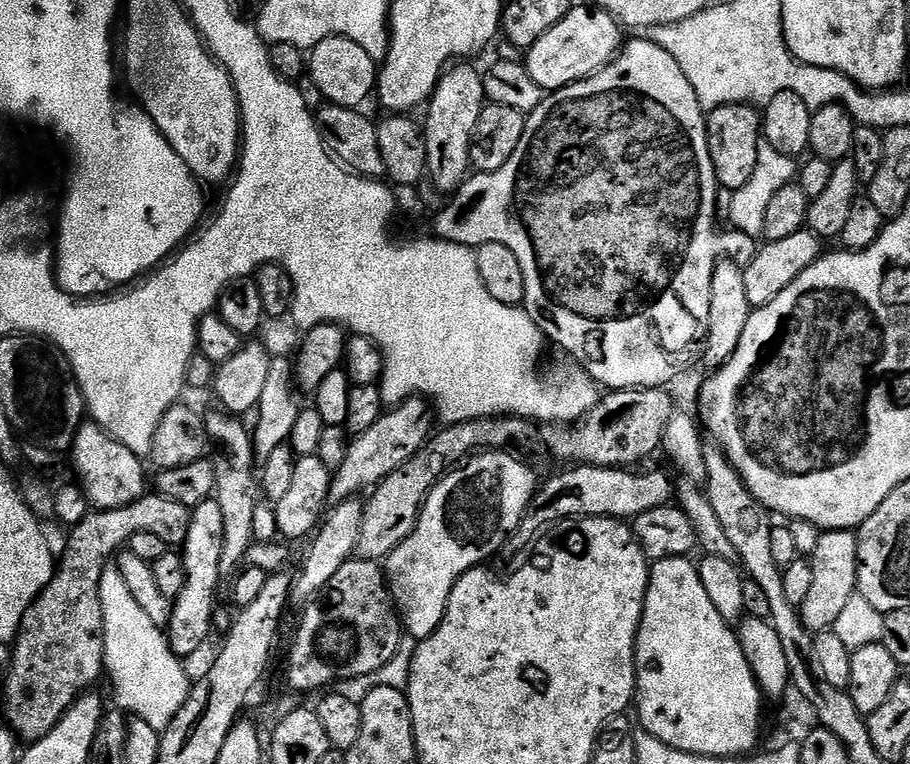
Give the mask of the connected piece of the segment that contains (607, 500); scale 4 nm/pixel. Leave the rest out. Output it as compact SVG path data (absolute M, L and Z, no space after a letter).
M593 464L568 466L560 471L564 472L550 477L545 484L543 481L537 487L523 520L508 537L506 552L510 555L516 556L528 547L531 549L561 520L577 516L609 516L611 520L628 522L638 514L646 514L646 510L669 503L674 496L674 480L664 472L636 472L628 468L603 468Z

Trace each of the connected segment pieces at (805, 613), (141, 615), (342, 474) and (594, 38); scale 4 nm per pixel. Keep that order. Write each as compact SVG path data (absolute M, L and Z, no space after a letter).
M828 530L818 542L818 550L810 558L814 570L814 582L806 602L798 605L798 615L807 631L815 634L835 629L838 617L846 602L857 595L856 579L858 578L858 536L852 530Z
M115 566L105 567L100 579L100 597L102 598L104 614L104 666L107 679L112 679L112 688L116 691L116 700L125 713L145 720L158 733L164 733L168 724L182 710L188 700L188 693L192 691L193 681L188 680L188 672L184 669L185 661L176 656L168 642L165 629L154 626L150 614L142 610L130 592L130 586L122 578L122 574Z
M412 396L403 404L389 407L378 418L378 422L374 422L374 426L366 430L366 434L351 437L346 459L333 475L329 501L339 502L359 497L363 488L371 489L390 474L394 474L398 466L410 462L410 458L414 458L414 454L418 454L418 450L433 435L432 420L434 424L433 409L429 401L420 396Z
M577 3L566 14L566 18L554 26L554 30L542 34L542 38L538 38L538 42L527 49L526 67L530 78L534 78L534 82L538 82L538 86L549 93L594 75L599 68L605 68L620 51L620 32L622 33L620 21L605 8L587 8L586 5Z

